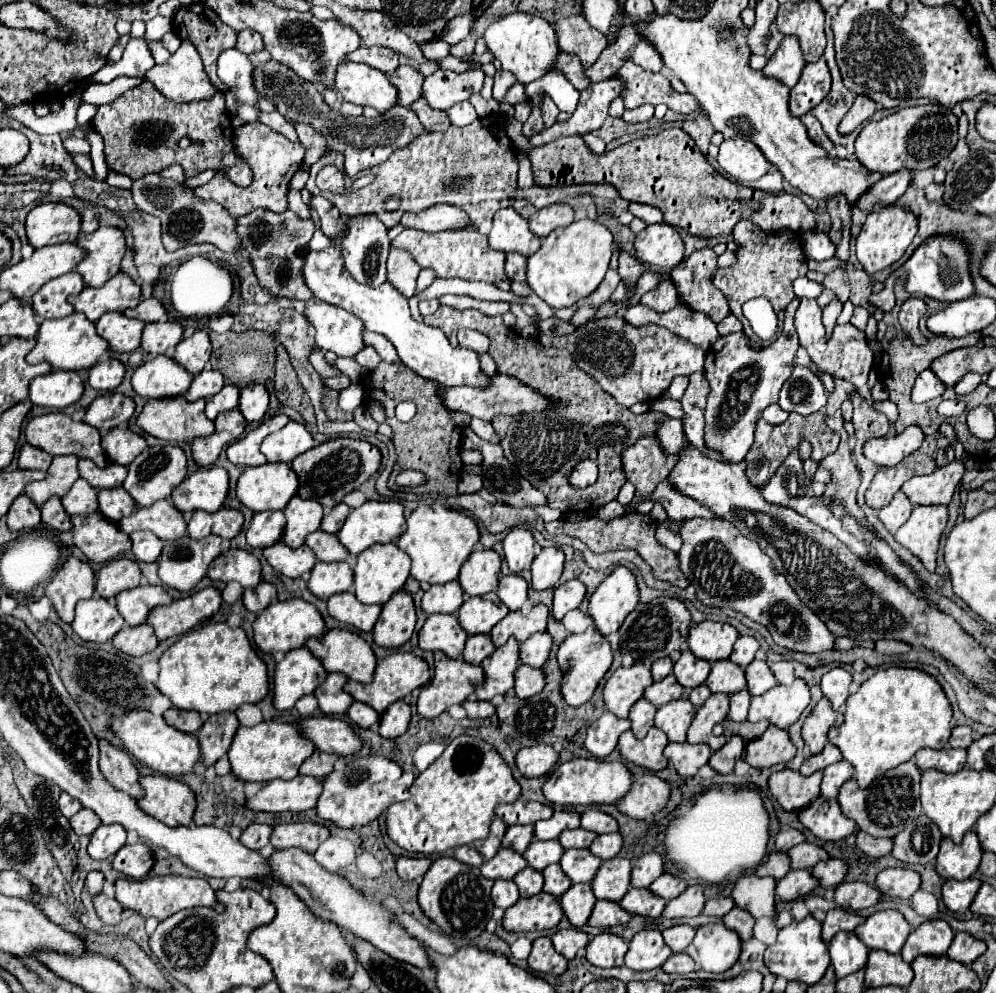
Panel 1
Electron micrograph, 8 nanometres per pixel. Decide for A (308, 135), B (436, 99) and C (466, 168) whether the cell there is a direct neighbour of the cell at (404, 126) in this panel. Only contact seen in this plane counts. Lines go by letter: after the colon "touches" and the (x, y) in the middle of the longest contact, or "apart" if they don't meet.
A: touches (313, 128)
B: apart
C: touches (399, 148)

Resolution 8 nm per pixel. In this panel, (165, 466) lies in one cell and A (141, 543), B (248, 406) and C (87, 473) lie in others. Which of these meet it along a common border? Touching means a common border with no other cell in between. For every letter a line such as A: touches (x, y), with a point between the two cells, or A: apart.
A: apart
B: apart
C: touches (126, 476)

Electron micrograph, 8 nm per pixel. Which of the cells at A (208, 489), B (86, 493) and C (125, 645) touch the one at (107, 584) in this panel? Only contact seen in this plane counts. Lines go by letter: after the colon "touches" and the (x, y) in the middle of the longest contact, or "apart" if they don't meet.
A: apart
B: apart
C: apart

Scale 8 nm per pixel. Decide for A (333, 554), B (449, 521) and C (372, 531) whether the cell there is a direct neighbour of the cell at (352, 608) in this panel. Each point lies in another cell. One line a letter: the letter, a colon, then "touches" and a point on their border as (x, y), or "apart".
A: apart
B: apart
C: apart

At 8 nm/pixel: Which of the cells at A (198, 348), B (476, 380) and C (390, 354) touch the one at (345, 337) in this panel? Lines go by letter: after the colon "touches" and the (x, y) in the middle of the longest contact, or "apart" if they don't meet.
A: apart
B: touches (344, 309)
C: touches (363, 338)

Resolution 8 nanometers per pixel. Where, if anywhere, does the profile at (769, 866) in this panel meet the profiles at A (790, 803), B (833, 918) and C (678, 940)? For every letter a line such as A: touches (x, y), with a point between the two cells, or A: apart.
A: apart
B: apart
C: apart

